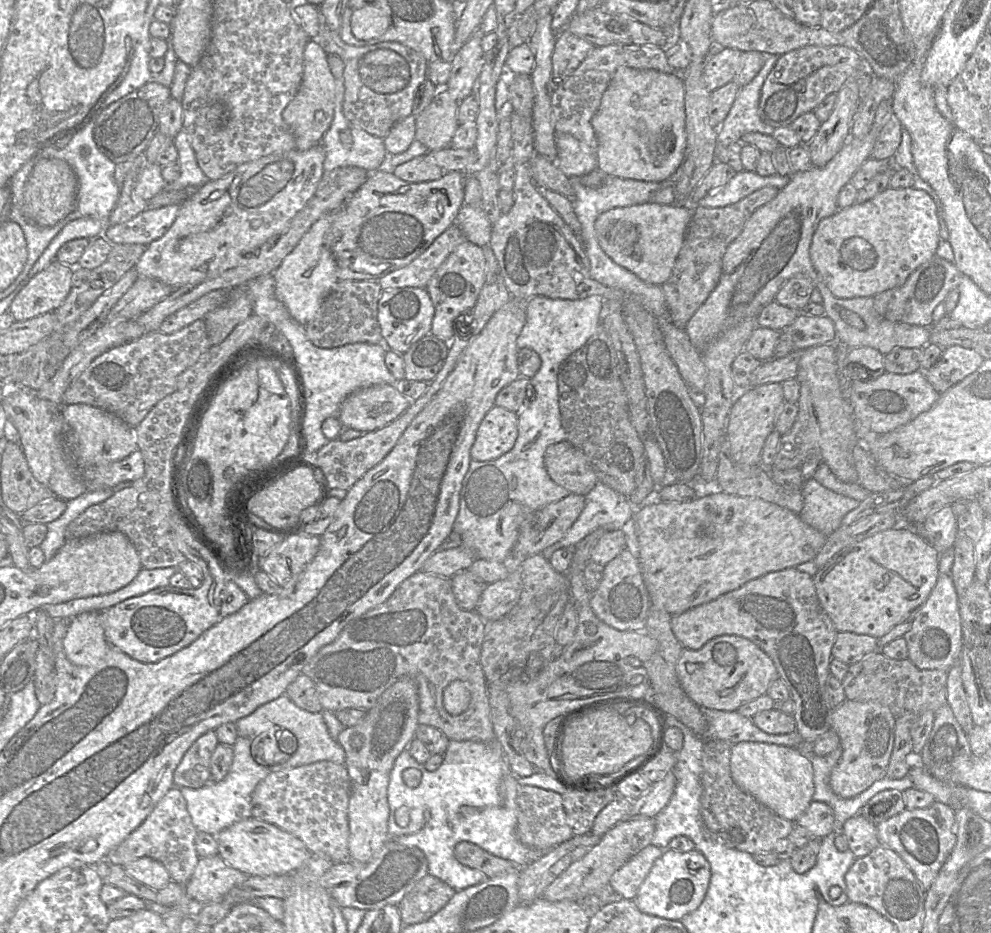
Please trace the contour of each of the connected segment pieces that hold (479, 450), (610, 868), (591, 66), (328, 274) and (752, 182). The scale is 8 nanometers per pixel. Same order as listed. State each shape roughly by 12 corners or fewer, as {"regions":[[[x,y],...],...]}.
{"regions":[[[495,405],[472,444],[473,460],[495,460],[518,436],[517,414]],[[655,817],[611,828],[545,889],[580,901],[651,844]],[[657,45],[595,46],[551,99],[555,130],[594,154],[591,120],[621,66],[677,72]],[[320,217],[273,273],[275,293],[306,325],[339,281]],[[736,172],[698,205],[724,207],[766,186],[781,190],[790,177]]]}

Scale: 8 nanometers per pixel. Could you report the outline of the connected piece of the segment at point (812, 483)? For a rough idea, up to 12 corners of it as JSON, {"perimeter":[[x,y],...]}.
{"perimeter":[[804,482],[801,519],[826,537],[860,504]]}

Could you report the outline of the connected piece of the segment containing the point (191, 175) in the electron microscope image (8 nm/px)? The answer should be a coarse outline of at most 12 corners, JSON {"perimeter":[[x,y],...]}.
{"perimeter":[[182,129],[173,144],[180,176],[167,188],[199,188],[210,181],[197,163]]}

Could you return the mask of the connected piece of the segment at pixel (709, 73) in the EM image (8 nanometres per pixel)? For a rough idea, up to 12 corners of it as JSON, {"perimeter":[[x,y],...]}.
{"perimeter":[[712,38],[703,77],[710,92],[732,81],[742,52]]}

